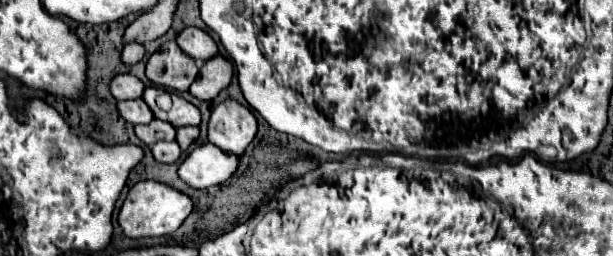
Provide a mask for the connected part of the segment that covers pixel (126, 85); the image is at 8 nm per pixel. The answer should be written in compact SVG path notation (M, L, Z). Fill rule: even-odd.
M118 74L110 84L110 90L120 100L134 100L134 98L142 98L144 84L140 78L132 74Z

